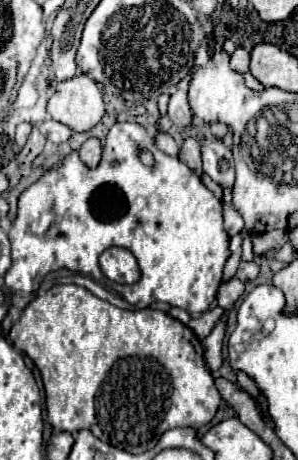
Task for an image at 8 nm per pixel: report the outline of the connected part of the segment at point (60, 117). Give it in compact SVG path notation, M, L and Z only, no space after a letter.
M75 75L57 83L47 103L47 111L51 119L67 125L77 133L95 127L105 113L101 91L87 75Z

